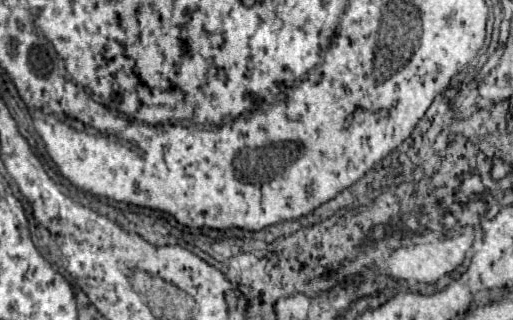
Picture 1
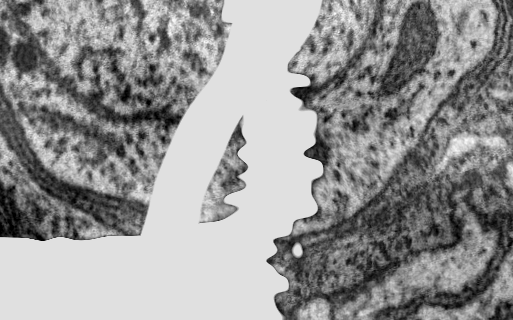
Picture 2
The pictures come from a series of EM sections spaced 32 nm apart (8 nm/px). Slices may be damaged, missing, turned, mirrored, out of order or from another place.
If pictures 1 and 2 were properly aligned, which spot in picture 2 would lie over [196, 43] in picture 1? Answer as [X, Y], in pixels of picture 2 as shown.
[173, 35]

